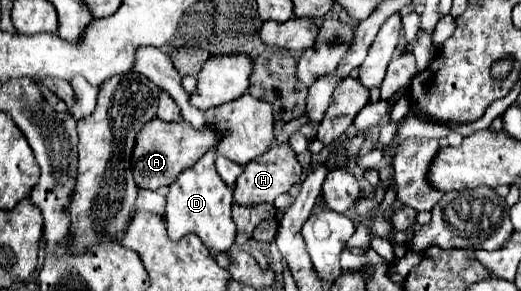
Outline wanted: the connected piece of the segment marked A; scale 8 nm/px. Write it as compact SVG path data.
M153 119L153 121L145 123L137 135L133 161L131 161L131 171L133 171L133 179L135 179L137 187L153 189L153 191L157 191L161 187L169 187L179 177L179 173L193 167L209 149L213 149L219 143L221 137L223 137L223 133L219 129L215 129L215 125L211 125L211 123L207 123L201 129L197 129L185 121L167 123L161 119Z

